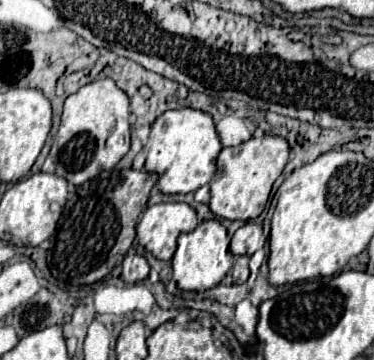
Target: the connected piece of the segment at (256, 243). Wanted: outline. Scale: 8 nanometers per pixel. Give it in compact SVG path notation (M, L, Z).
M247 223L235 231L229 251L233 255L253 255L255 251L263 249L263 245L265 245L263 227L255 223Z

